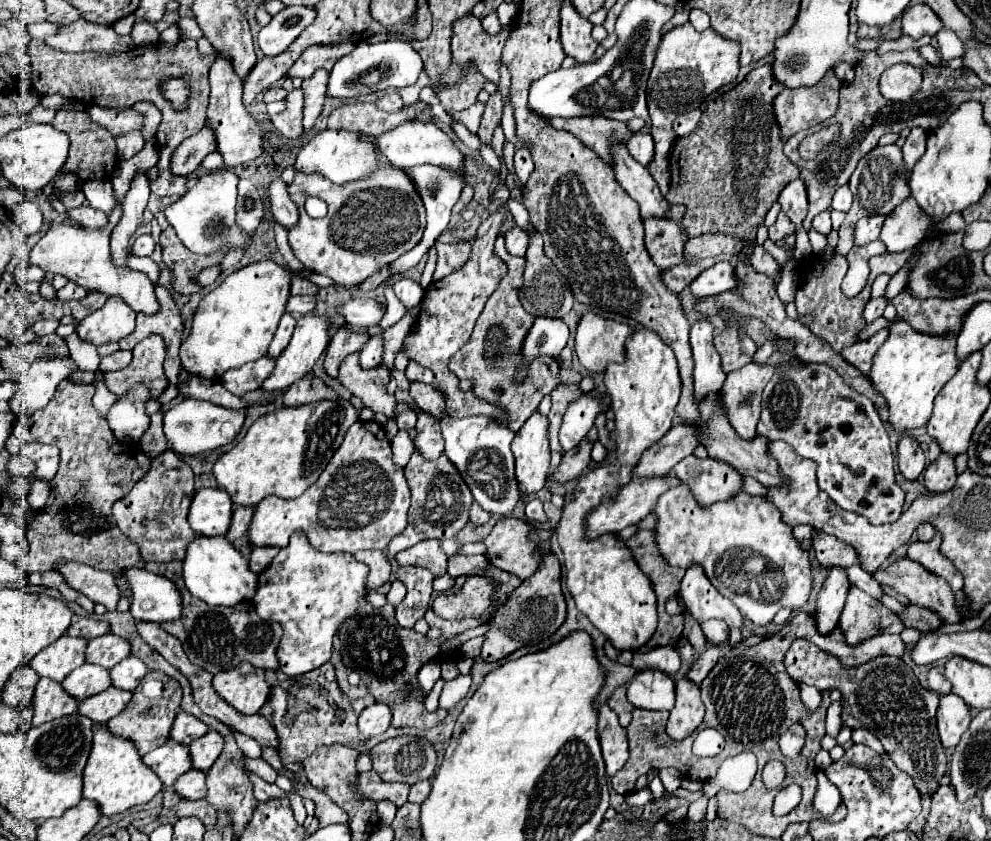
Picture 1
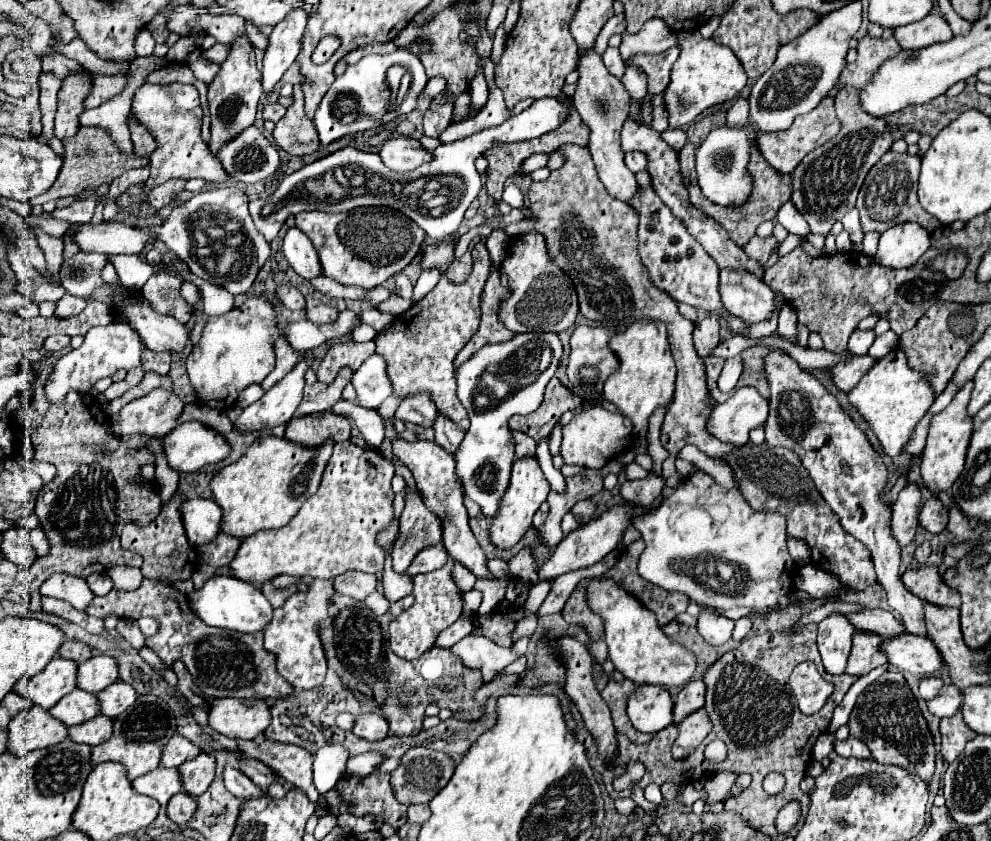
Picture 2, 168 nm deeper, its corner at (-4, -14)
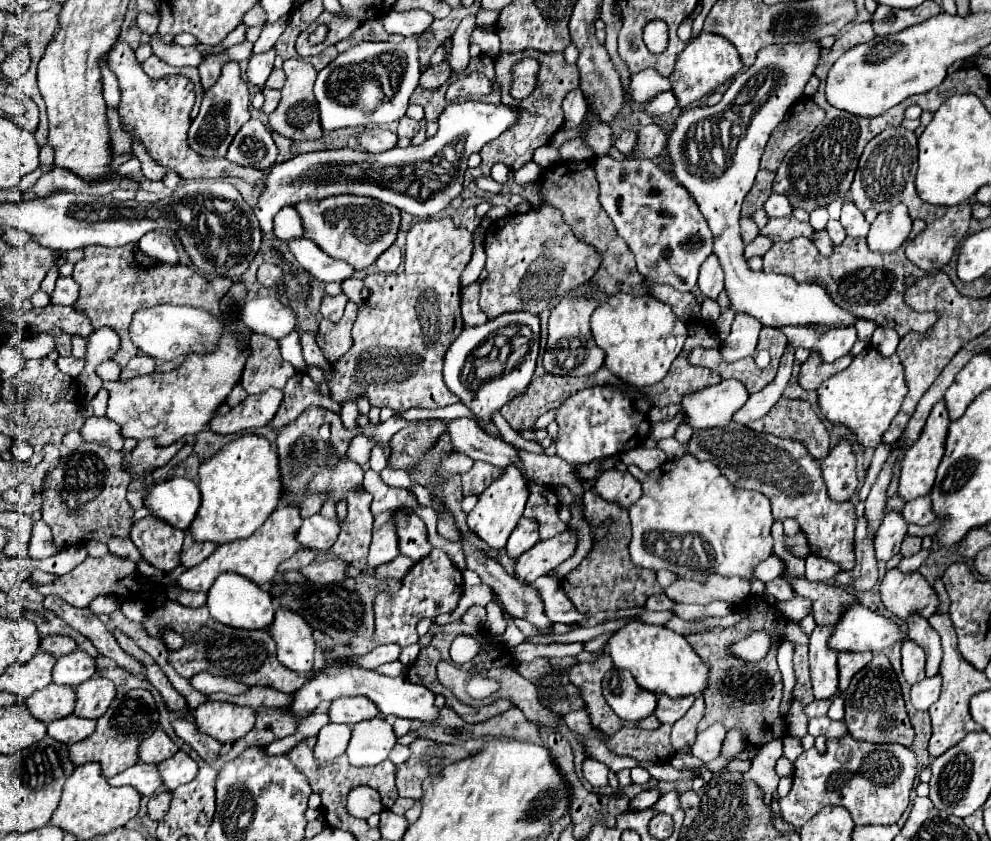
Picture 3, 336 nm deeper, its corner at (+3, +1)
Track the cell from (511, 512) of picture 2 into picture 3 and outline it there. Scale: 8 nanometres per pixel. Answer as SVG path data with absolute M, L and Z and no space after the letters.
M505 468L503 476L497 478L477 500L477 506L467 516L467 526L471 532L475 532L489 548L501 550L507 544L507 538L511 536L513 528L517 526L519 518L523 516L525 500L529 496L529 488L521 472L517 468Z

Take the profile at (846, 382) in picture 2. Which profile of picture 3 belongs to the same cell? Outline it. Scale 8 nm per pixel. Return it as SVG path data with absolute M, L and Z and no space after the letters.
M811 352L809 360L799 370L799 386L805 388L805 390L817 390L833 374L845 370L851 364L851 360L853 360L853 356L847 354L833 364L825 364L819 356L815 356L815 352Z

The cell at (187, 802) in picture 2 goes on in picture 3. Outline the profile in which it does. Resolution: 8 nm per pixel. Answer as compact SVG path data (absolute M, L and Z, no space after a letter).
M159 792L159 794L155 794L155 796L149 800L149 804L147 804L147 816L149 816L151 820L155 820L155 822L163 820L165 812L169 810L169 800L171 800L169 792Z

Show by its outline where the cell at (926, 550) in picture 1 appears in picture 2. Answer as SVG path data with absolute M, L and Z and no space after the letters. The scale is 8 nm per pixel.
M922 565L918 569L908 569L904 571L902 579L904 579L904 585L920 599L926 599L936 605L960 607L960 593L942 581L938 567L934 565Z

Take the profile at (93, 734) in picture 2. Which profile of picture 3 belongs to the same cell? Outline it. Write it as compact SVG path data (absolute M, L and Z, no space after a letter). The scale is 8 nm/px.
M67 716L47 724L47 736L63 744L75 744L85 740L95 732L95 720L81 720L77 716Z

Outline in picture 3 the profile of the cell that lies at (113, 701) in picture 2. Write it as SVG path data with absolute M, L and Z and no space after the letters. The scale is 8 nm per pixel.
M89 678L85 684L79 684L75 688L77 704L73 714L79 718L91 718L97 720L103 716L109 708L109 704L115 698L115 684L107 678Z

